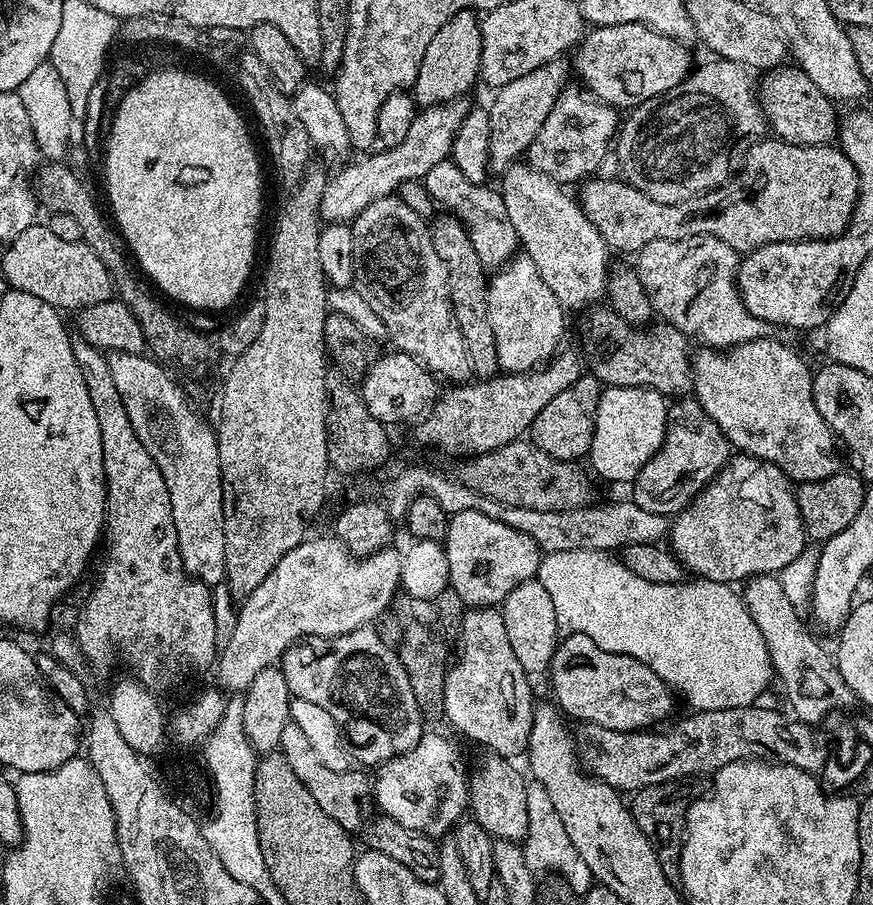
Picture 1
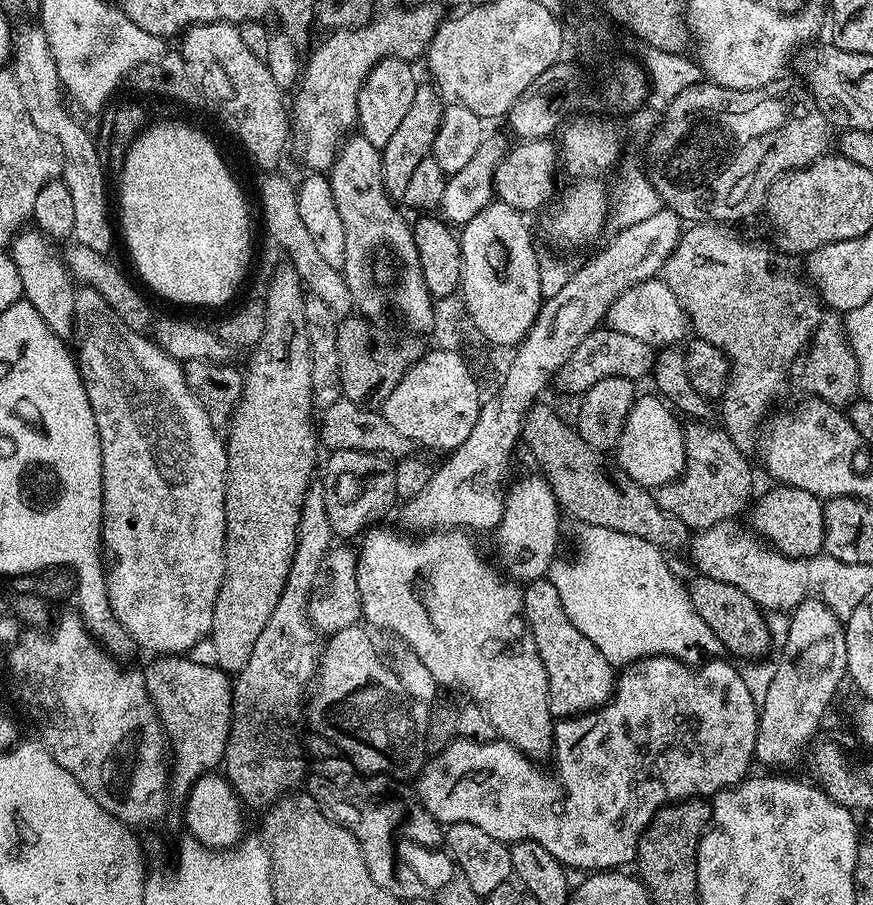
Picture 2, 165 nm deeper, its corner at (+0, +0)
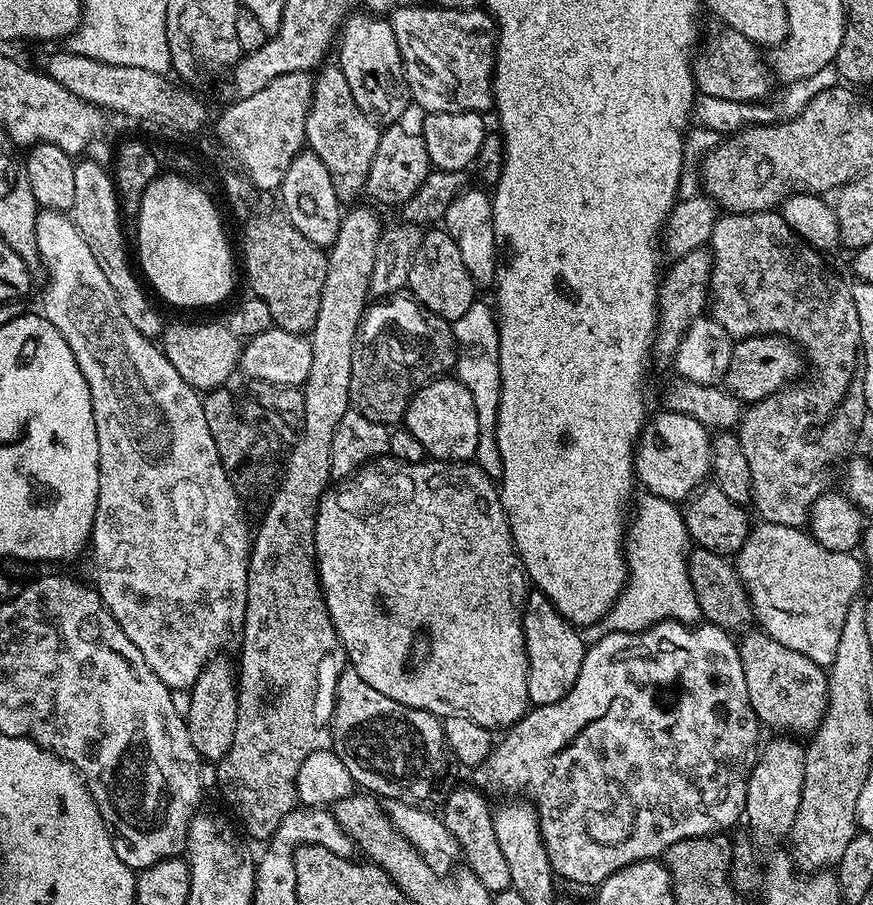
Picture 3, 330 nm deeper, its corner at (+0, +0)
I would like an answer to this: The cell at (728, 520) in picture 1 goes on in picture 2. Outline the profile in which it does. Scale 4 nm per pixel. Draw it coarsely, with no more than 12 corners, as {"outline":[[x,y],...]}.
{"outline":[[772,486],[750,508],[757,536],[795,560],[824,552],[824,505]]}

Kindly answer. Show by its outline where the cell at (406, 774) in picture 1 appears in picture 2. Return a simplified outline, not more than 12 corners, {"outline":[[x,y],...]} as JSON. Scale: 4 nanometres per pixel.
{"outline":[[646,656],[555,721],[553,776],[457,738],[415,781],[442,826],[568,870],[635,861],[658,809],[735,788],[757,697]]}

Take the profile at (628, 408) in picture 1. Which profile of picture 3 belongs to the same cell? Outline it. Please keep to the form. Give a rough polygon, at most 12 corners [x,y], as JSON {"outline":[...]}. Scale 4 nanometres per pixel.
{"outline":[[667,410],[635,449],[647,495],[684,502],[712,471],[710,432]]}

